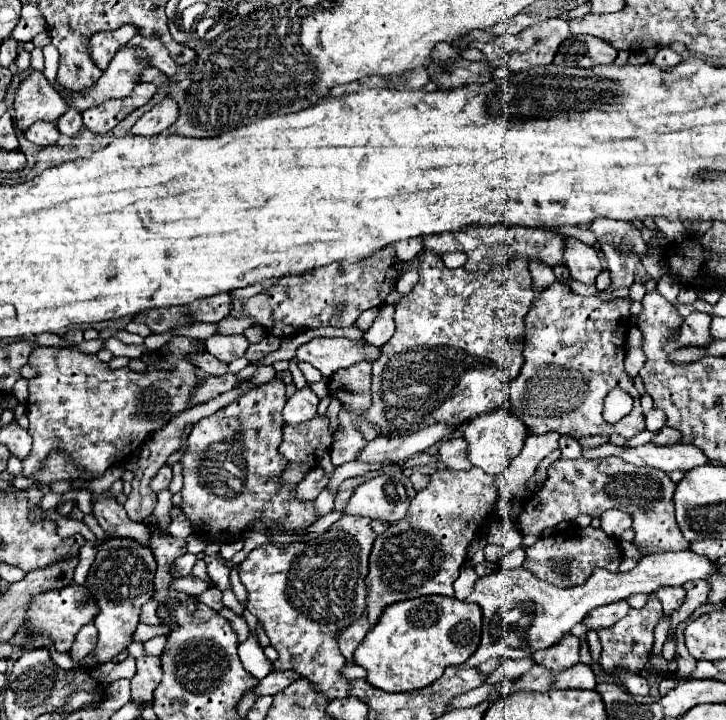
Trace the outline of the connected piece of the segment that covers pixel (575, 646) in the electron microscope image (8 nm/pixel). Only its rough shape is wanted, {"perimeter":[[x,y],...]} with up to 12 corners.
{"perimeter":[[566,633],[532,659],[554,671],[580,659],[580,639]]}

